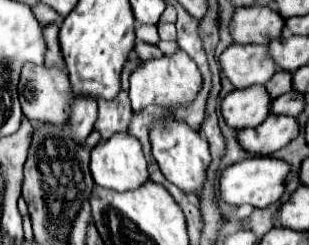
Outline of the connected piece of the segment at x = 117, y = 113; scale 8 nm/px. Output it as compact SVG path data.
M131 57L125 65L123 79L121 79L121 83L123 83L121 93L111 101L97 99L99 101L99 117L95 121L95 131L99 131L103 139L109 139L111 135L123 133L129 129L133 111L131 111L131 103L129 103L127 93L129 93L129 71L133 71L133 63L137 63L135 57Z

